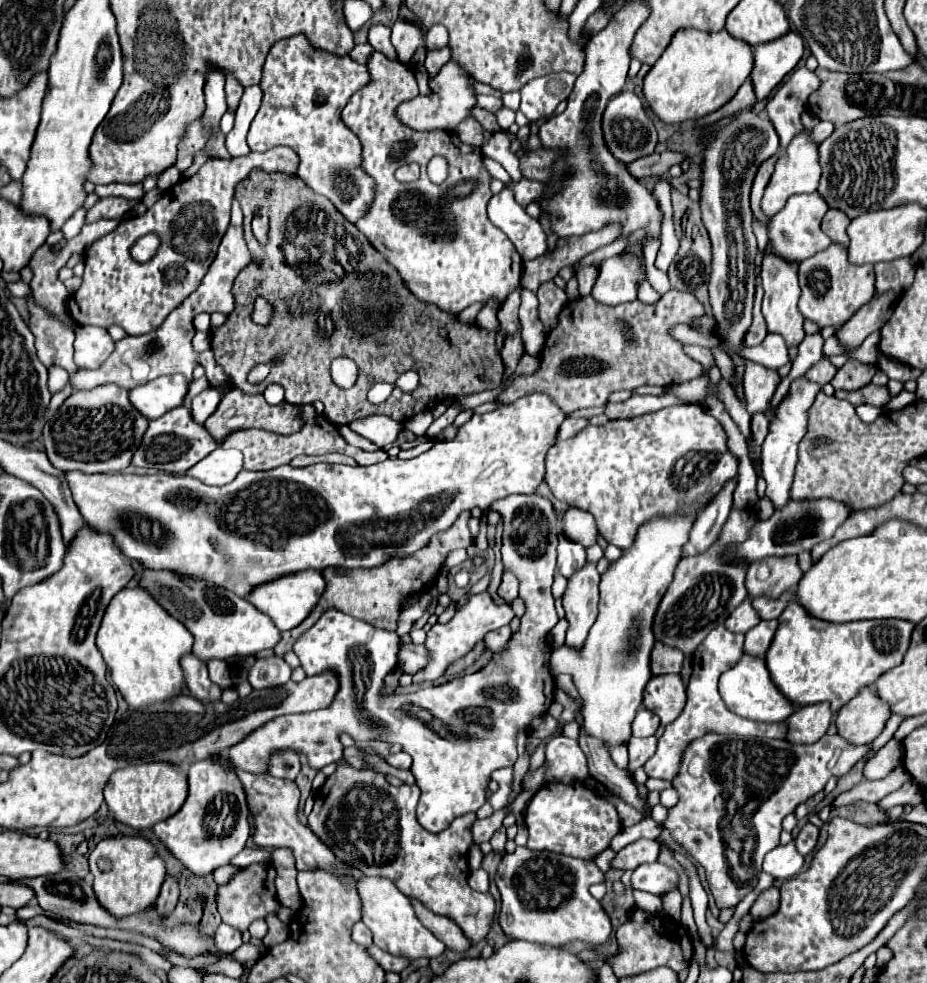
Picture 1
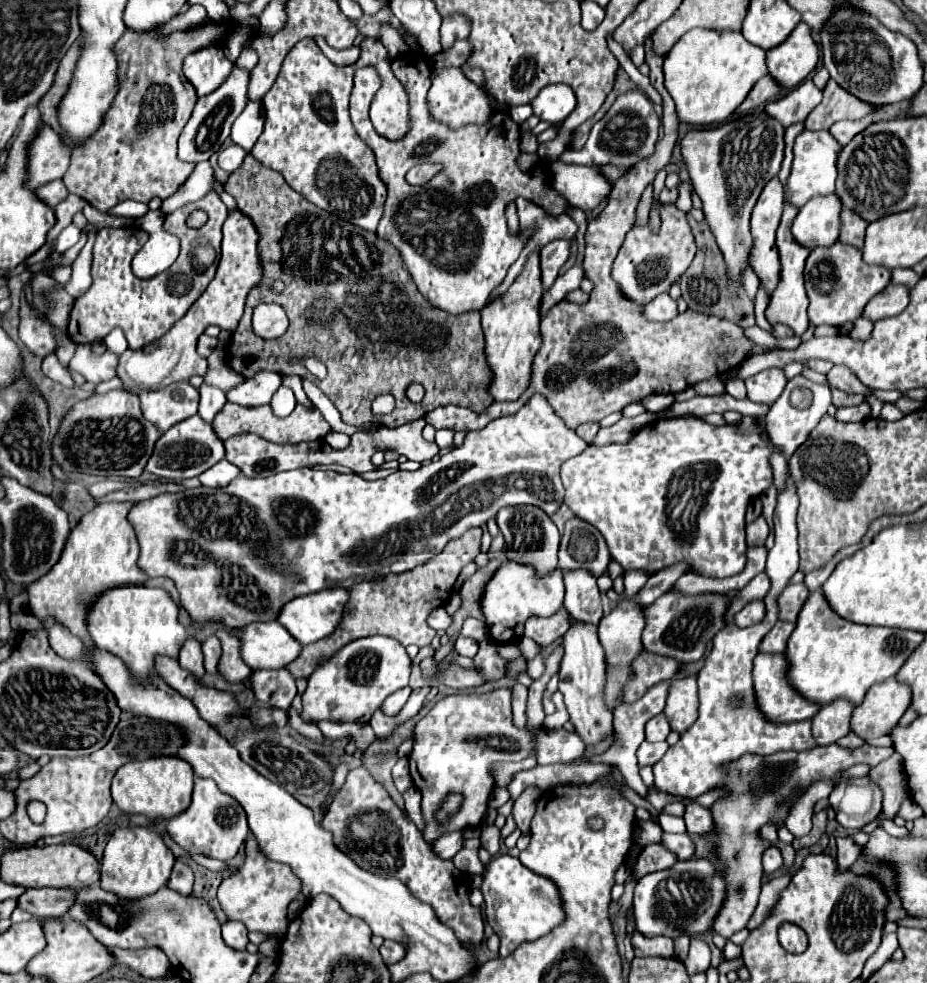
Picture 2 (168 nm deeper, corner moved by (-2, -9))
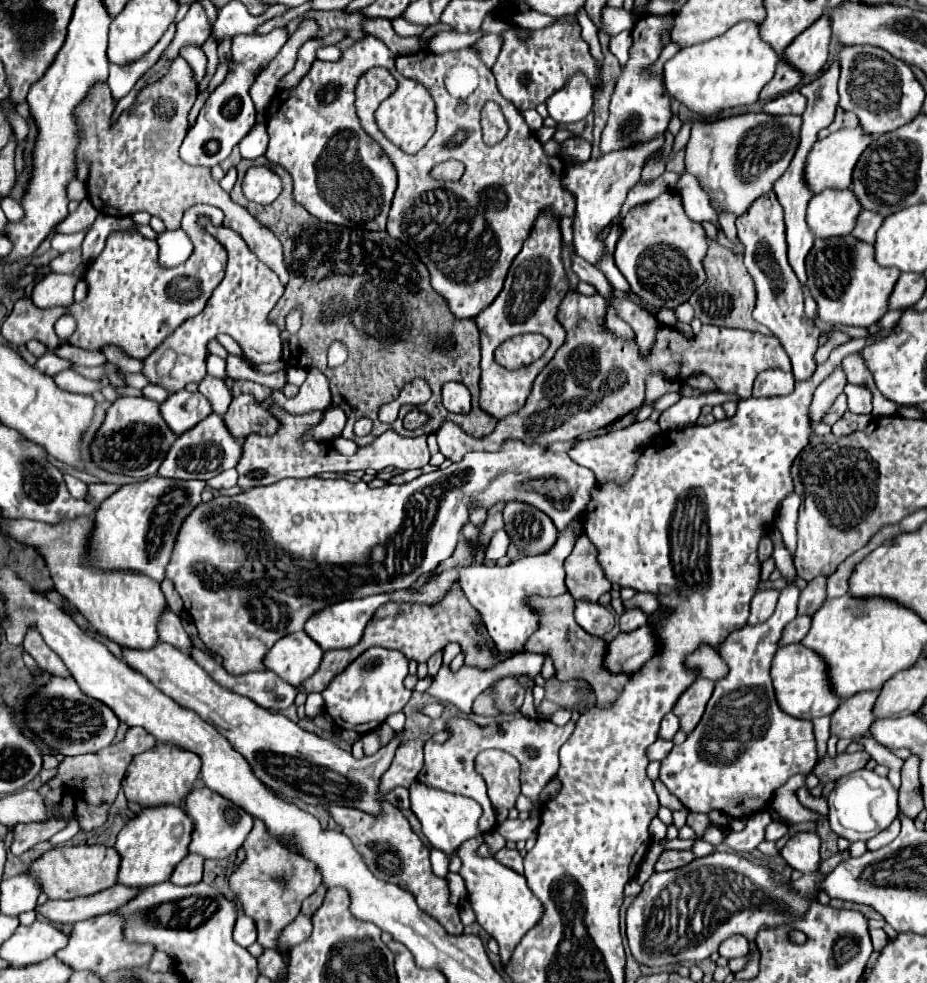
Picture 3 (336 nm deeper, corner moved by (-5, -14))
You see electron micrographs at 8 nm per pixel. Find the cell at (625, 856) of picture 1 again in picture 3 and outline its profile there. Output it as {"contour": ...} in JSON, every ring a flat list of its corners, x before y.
{"contour":[[666,850,658,862,656,862,656,872,664,872,664,870,674,870,674,868,682,868,686,864,690,864,696,856,692,852,684,852,684,850]]}

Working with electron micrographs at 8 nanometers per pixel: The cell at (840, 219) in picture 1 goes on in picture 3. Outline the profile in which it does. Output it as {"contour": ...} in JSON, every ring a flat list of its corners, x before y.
{"contour":[[864,210,864,212,858,216,858,224,856,224,852,236,858,238,858,240,864,240,864,242,868,242,868,244,874,244,876,232,878,232,878,228,882,226,882,220,884,220,884,216,878,216,878,212,866,212,866,210]]}

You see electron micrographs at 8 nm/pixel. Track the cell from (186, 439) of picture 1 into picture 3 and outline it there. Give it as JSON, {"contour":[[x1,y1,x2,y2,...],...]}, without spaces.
{"contour":[[210,414,208,418,198,422,194,428,178,436,176,444,166,454,158,474,166,478,182,478,182,480,210,480,218,476,220,472,234,468,240,462,242,444,244,440,238,440,228,432,222,416]]}

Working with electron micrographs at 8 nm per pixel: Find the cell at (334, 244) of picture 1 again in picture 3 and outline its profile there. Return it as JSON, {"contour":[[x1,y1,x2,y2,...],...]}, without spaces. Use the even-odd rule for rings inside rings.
{"contour":[[264,156,256,158,256,160,240,160,238,168,238,182,234,186,234,190,230,192,232,200,240,206,244,206,256,220,260,220,266,228,270,228,284,244,284,258,286,258,286,266,290,272,290,282,284,290,284,296,278,300,278,304,274,306,274,310,270,312,270,320,274,320,280,330,282,330,282,340,284,340,284,360,288,360,290,366,296,368,320,368,328,380,330,380,330,390,332,390,332,402,334,406,344,406,348,422,346,428,342,432,344,438,358,442,358,446,368,446,372,440,376,440,382,432,386,432,388,428,394,428,398,434,402,436,422,436,422,434,436,434,438,426,444,420,452,420,454,424,462,426,464,432,468,432,474,438,482,438,488,436,490,432,494,432,496,428,496,420,492,416,488,416,486,412,480,410,478,406,478,382,480,382,480,340,478,340,478,326,474,320,458,320,446,300,442,300,442,296,438,296,434,292,434,288,430,288,430,272,426,272,426,268,422,266,422,262,418,260,418,254,408,246,402,244,402,240,392,238,388,232,370,232,370,230,362,230,362,228,346,228,346,226,334,226,334,224,324,224,318,218,310,216,310,212,306,212,306,208,302,208,298,202,294,202,292,198,292,176,282,168,282,166,274,166,270,160,266,160],[254,164,262,164,272,168,274,172,280,174,282,182,284,182,284,190,280,194,280,198,276,202,272,202,270,206,262,206,262,204,254,204,250,200,244,198,242,194,242,178,246,174,246,170],[304,266,324,266,330,270,324,270,324,276,314,276,314,280,308,282,310,276,302,274],[302,306,302,328,296,334,288,334,284,328,284,318,286,314,296,308],[334,340,342,340,348,346,348,360,336,368,336,374,332,368,328,368,326,364,326,352,328,346],[414,378,426,378,426,382,430,382,432,388,432,398,420,406,422,412,430,414,430,422,426,422,426,426,422,426,416,432,408,432,402,426,402,418,406,416,406,412,410,410,410,406,402,406,400,408,400,416,394,424,384,424,378,420,378,410,382,404,388,404,392,400,398,398,402,386],[446,382,462,382,470,394,472,394,472,410,466,416,456,416,450,414,444,406,442,406,442,386],[358,418,370,418,374,422,372,434,358,438,354,434,354,422]]}

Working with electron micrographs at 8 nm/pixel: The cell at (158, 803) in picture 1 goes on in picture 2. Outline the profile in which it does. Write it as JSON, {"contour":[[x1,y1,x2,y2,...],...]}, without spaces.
{"contour":[[151,757,145,761,125,763,113,777,111,795,115,805,123,813,141,813,151,821,171,819,183,813,191,803,193,791,193,769,179,757]]}

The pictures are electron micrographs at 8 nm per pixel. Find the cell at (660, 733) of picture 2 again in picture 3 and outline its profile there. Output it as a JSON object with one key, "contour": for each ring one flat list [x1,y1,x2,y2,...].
{"contour":[[666,714,662,718,662,726,660,726,660,738,664,740,672,740,674,734,680,730,680,722,678,722,678,716,676,714]]}

